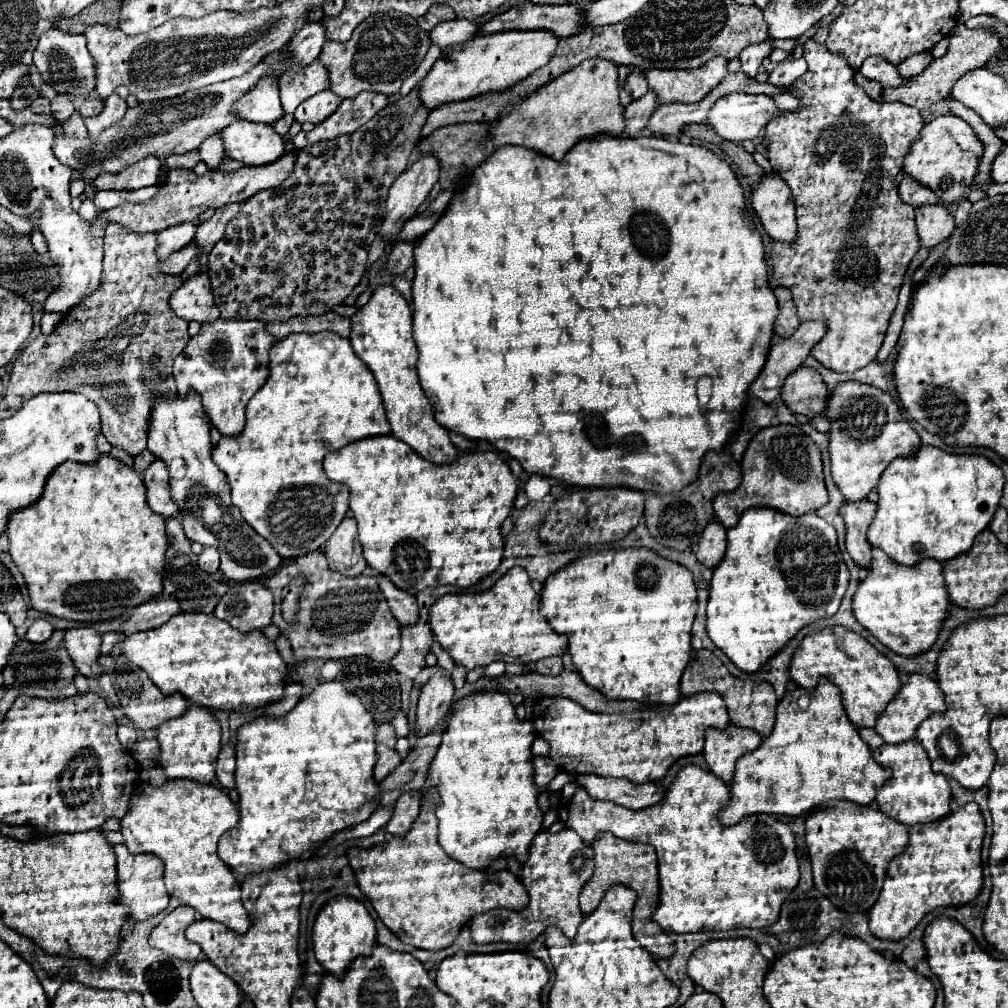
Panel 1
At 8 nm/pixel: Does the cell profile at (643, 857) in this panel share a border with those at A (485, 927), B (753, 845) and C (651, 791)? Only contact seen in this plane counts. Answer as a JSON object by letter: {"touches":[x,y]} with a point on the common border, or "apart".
{"A":{"touches":[587,881]},"B":{"touches":[641,842]},"C":"apart"}

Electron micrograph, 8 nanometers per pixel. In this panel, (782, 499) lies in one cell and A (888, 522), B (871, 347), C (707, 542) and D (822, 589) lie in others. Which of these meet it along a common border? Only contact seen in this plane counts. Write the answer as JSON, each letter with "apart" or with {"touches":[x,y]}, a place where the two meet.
{"A":"apart","B":"apart","C":{"touches":[720,522]},"D":{"touches":[771,508]}}

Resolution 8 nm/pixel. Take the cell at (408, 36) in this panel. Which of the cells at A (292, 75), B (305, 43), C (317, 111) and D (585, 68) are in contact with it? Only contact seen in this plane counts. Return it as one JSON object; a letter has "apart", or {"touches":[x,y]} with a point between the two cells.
{"A":{"touches":[327,71]},"B":{"touches":[321,49]},"C":{"touches":[335,94]},"D":"apart"}

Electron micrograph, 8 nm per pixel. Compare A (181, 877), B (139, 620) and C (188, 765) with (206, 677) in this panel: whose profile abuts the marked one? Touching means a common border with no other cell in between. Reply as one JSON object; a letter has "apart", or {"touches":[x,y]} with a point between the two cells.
{"A":"apart","B":{"touches":[151,628]},"C":{"touches":[203,706]}}

